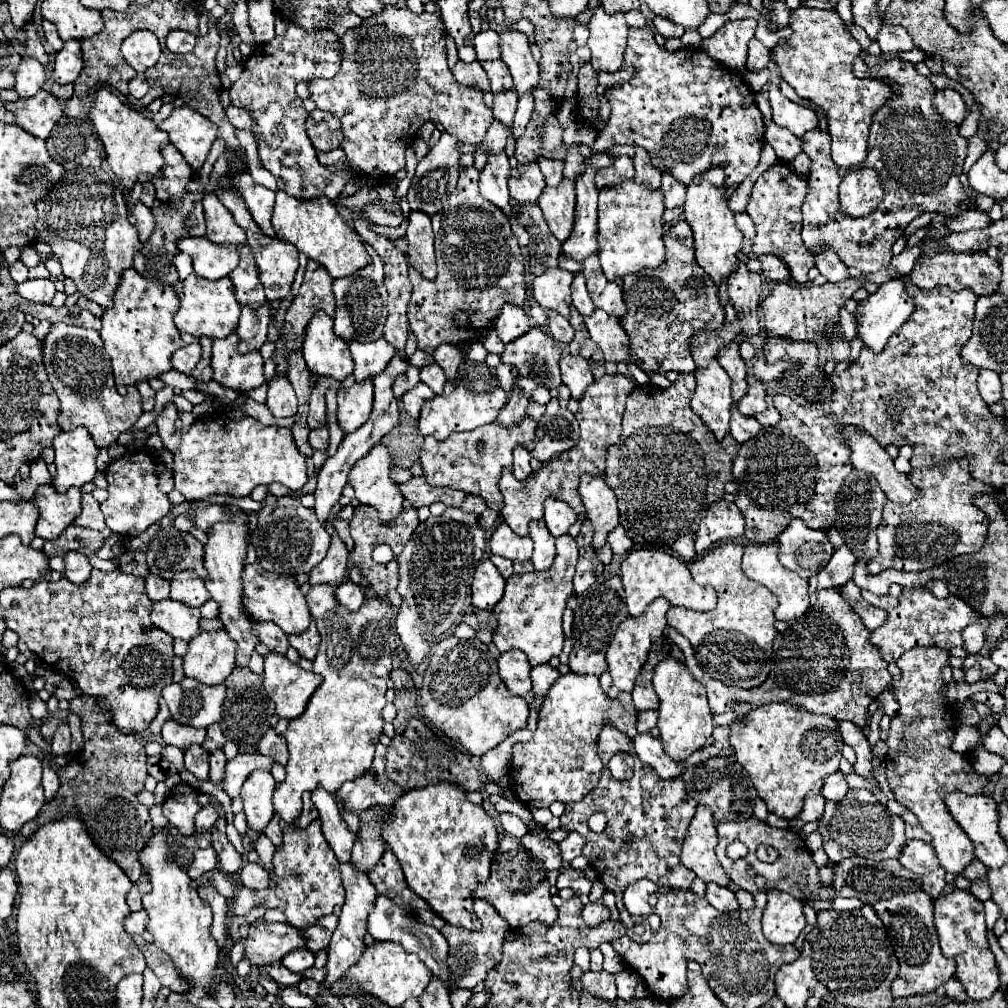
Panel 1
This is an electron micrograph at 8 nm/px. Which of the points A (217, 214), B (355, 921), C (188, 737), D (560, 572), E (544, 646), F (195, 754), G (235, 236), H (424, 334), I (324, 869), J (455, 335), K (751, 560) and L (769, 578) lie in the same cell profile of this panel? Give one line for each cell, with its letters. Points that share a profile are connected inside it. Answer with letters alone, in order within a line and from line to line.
A G
B
C
D E
F
H J
I
K L

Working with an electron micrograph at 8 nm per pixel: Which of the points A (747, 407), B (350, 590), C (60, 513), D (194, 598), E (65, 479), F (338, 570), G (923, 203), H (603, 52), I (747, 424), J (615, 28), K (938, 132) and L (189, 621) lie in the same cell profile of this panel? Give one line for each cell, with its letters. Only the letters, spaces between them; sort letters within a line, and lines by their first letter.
A
B
C
D
E
F
G K
H J
I
L

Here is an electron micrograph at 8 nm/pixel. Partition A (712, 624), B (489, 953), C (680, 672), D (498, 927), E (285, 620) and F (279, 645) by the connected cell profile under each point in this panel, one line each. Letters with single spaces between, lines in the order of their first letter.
A
B D
C
E
F

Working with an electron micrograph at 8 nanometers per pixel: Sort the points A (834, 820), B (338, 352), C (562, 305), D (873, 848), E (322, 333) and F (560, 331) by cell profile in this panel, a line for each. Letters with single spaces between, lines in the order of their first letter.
A D
B E
C
F

